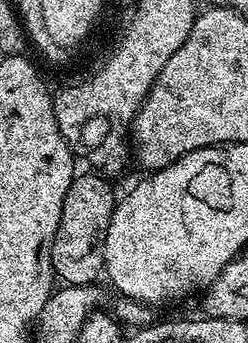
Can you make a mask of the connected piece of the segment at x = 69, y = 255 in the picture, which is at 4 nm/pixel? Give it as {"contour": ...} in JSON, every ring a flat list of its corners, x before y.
{"contour":[[79,173,71,180,69,193,65,193,65,201,61,205,61,221,53,237,51,264,55,278,69,287,86,287,94,284,98,275,100,278,104,274,105,233,109,233,109,221,117,202,117,195,111,192,107,184,110,182,102,174,87,174,91,175]]}

